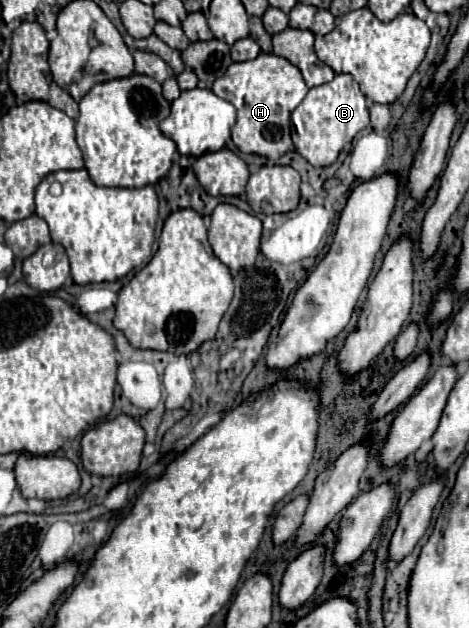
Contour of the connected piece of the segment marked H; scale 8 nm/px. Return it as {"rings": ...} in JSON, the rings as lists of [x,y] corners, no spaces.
{"rings":[[[262,52],[250,62],[234,62],[224,76],[214,80],[212,92],[236,108],[232,142],[240,152],[278,160],[292,148],[290,114],[308,94],[308,86],[304,84],[300,70],[286,58]]]}

